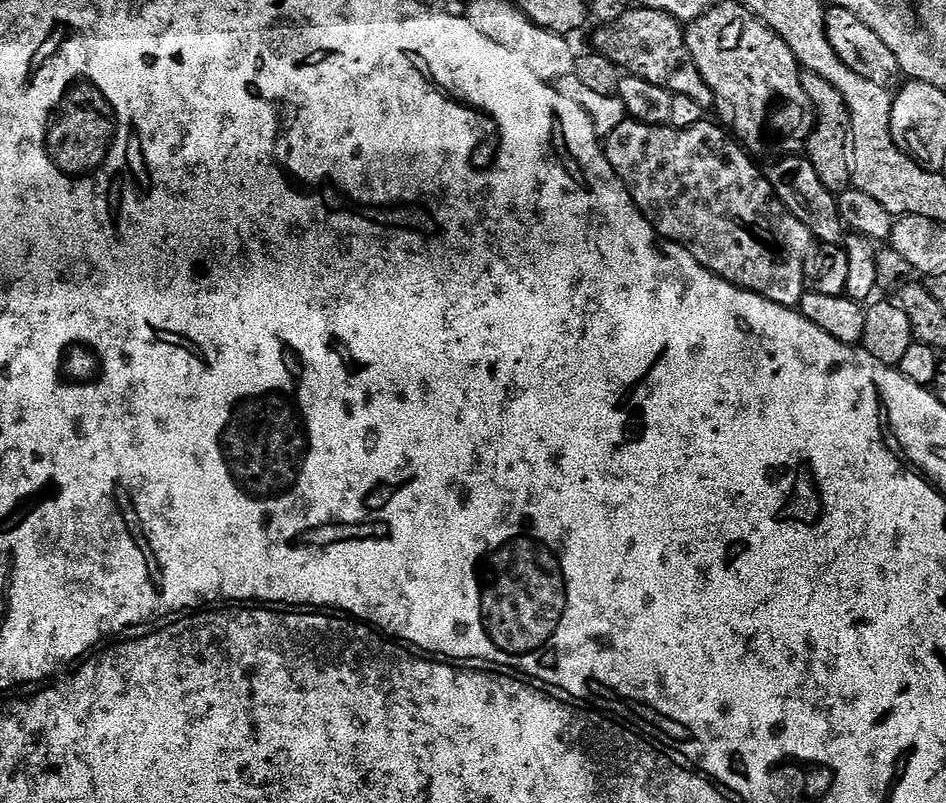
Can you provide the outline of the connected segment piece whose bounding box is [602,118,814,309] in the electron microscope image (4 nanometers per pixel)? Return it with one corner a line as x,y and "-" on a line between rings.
629,118
622,122
622,126
618,126
618,130
614,130
607,136
602,147
608,156
610,166
616,171
620,181
627,186
628,193
632,195
632,200
640,208
640,213
652,223
652,228
657,237
682,245
690,254
694,254
696,261
705,270
716,276
721,276
723,280
729,280
731,284
737,284
738,287
746,289
747,292
758,294
770,302
781,304
784,308
795,309
806,291
804,267
806,266
806,258
812,253
814,247
813,234
810,230
806,230
806,226
802,226
802,222
798,222
798,218
794,218
794,214
790,214
790,210
786,210
786,206
782,206
782,202
776,197
770,186
767,175
763,171
759,172
752,165
754,163
753,157
727,131
724,133
718,125
708,123
701,122
689,128
674,128
643,124

